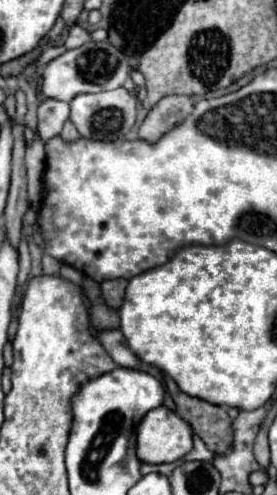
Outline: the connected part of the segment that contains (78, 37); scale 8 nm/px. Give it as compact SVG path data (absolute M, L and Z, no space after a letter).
M78 24L76 26L72 26L70 28L70 32L68 32L68 38L66 38L66 42L64 42L64 46L70 50L70 48L74 48L74 46L82 46L84 42L88 42L90 40L90 34L84 30L84 28L80 28Z

